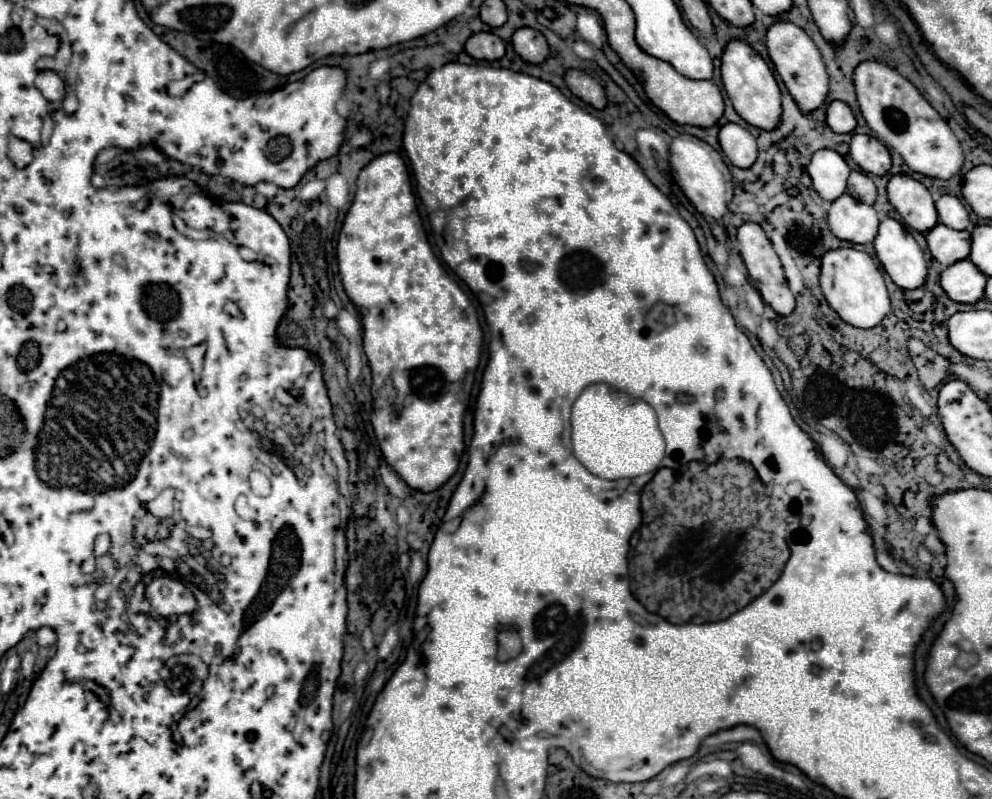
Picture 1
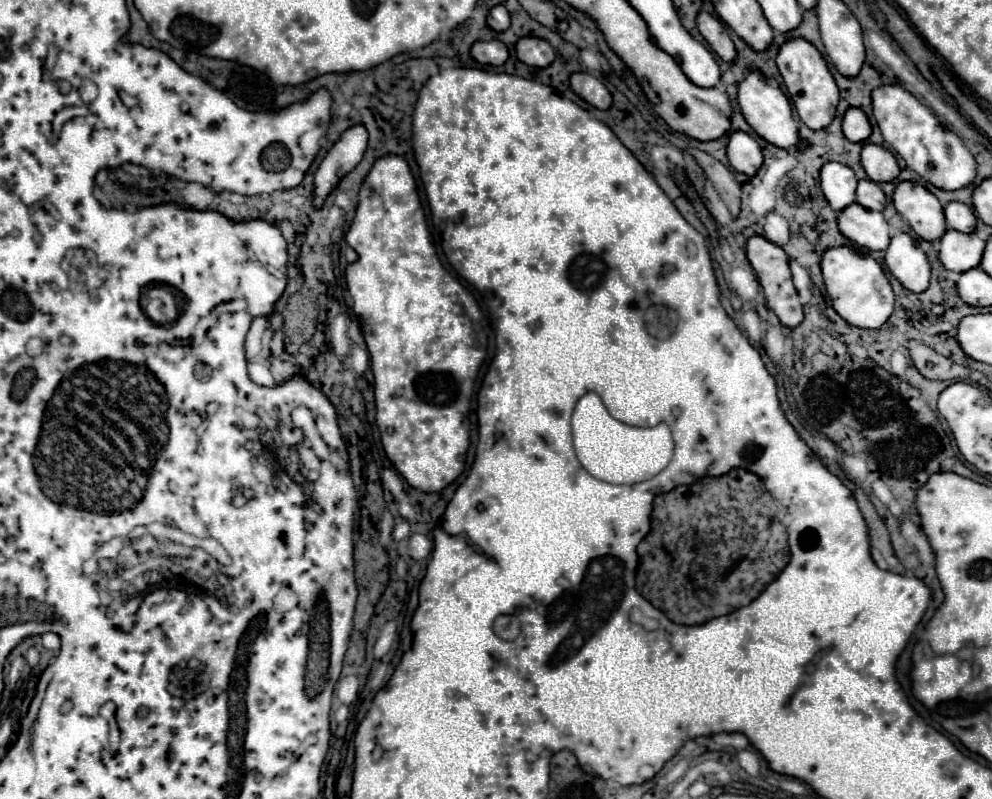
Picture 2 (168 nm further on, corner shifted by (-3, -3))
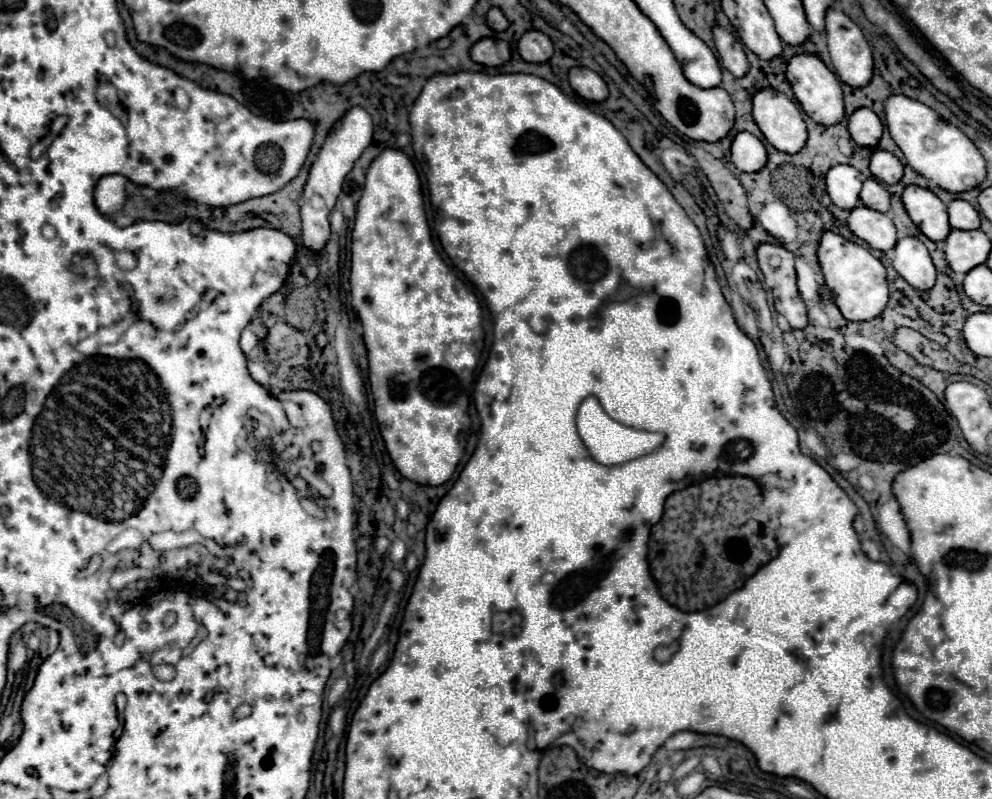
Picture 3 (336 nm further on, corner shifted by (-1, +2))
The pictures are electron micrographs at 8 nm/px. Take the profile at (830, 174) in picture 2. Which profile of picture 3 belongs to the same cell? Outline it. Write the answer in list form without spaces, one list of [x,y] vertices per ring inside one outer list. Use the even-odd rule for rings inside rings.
[[[834,166],[826,174],[826,190],[838,208],[852,210],[860,202],[860,172],[854,166]]]

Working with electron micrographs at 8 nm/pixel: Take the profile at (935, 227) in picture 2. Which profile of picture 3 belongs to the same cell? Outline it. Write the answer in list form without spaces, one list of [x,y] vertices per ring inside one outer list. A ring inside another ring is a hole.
[[[906,186],[902,194],[902,202],[912,222],[922,230],[926,238],[930,238],[932,242],[946,240],[952,228],[948,224],[946,206],[934,192],[920,186]]]

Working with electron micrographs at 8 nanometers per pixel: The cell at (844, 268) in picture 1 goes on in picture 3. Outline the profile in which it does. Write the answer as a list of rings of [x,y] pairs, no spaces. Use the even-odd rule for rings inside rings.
[[[824,232],[818,248],[818,262],[824,272],[826,286],[834,294],[834,304],[846,320],[860,322],[876,318],[888,304],[888,282],[886,268],[876,260],[868,248],[846,240],[836,232]]]

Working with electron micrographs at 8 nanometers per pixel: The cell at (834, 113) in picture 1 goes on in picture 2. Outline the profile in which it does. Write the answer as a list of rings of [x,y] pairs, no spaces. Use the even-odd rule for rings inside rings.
[[[850,107],[842,119],[842,131],[850,141],[864,141],[872,133],[872,127],[862,109]]]

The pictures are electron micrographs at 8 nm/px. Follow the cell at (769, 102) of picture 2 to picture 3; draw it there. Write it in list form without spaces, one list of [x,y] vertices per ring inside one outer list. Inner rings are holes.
[[[774,88],[760,90],[752,98],[752,114],[766,140],[780,152],[796,154],[808,140],[806,122],[798,106]]]

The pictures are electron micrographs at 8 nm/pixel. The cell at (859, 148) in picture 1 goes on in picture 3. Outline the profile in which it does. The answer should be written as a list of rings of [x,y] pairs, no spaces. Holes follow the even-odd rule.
[[[874,150],[870,158],[870,172],[884,184],[896,184],[904,176],[904,166],[894,154],[886,150]]]

